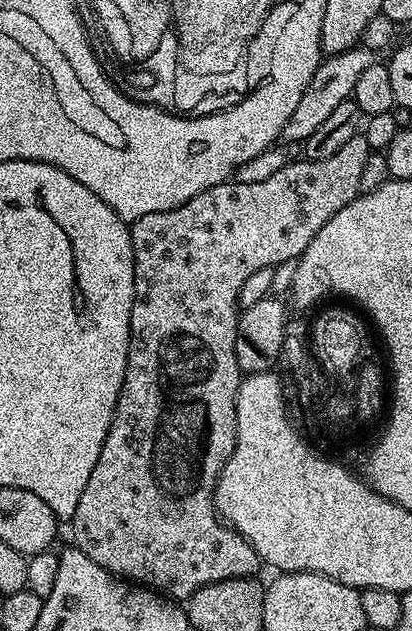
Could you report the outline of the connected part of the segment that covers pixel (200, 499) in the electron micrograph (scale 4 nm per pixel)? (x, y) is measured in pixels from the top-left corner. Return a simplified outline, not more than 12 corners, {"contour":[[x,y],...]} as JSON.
{"contour":[[328,160],[130,226],[122,391],[73,545],[171,599],[260,559],[214,489],[238,297],[358,197]]}

